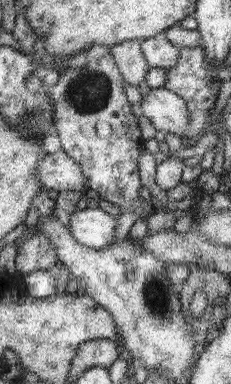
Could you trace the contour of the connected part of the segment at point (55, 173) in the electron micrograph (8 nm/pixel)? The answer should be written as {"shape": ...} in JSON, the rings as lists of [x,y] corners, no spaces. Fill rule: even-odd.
{"shape":[[[65,151],[49,153],[38,160],[35,175],[42,184],[44,191],[57,190],[57,192],[74,190],[87,192],[88,181],[81,173],[78,162],[75,162]]]}

